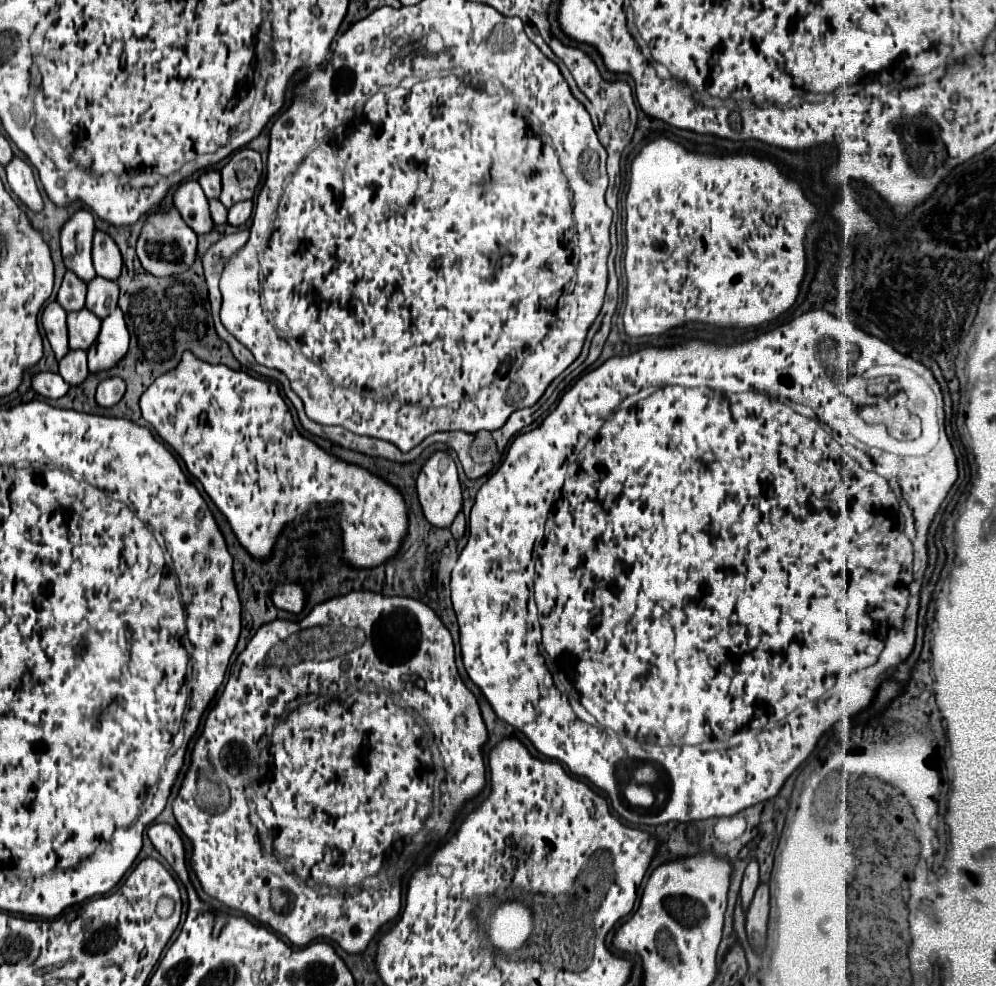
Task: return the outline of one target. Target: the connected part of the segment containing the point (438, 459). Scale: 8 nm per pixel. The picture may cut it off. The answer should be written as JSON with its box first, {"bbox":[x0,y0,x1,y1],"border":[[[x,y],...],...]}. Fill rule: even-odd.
{"bbox":[416,451,462,527],"border":[[[444,451],[434,453],[422,467],[416,489],[426,519],[434,527],[450,527],[462,511],[462,491],[454,459]]]}

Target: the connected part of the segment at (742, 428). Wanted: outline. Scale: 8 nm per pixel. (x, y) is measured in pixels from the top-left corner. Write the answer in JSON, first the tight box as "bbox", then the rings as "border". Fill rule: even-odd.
{"bbox":[450,309,958,825],"border":[[[812,309],[794,321],[744,343],[722,345],[714,341],[690,339],[674,347],[646,347],[632,355],[610,357],[600,367],[583,374],[576,385],[564,393],[558,407],[536,429],[522,433],[512,441],[504,463],[492,473],[476,495],[476,503],[470,513],[468,543],[456,561],[450,581],[452,605],[460,625],[462,661],[468,677],[480,687],[502,721],[522,731],[542,755],[566,763],[574,775],[586,777],[598,789],[606,791],[614,811],[634,825],[730,817],[756,803],[776,797],[786,779],[810,757],[820,737],[844,717],[854,717],[868,709],[882,681],[888,679],[892,669],[898,669],[898,665],[904,663],[914,649],[916,627],[902,627],[908,597],[912,605],[918,605],[924,571],[928,567],[928,529],[950,487],[958,479],[956,455],[952,451],[944,421],[942,391],[928,367],[898,353],[882,339],[858,329],[852,321],[838,319],[824,309]],[[879,381],[896,381],[908,397],[906,409],[916,413],[922,421],[922,435],[916,439],[896,439],[902,443],[904,453],[890,453],[870,447],[852,437],[846,429],[846,417],[850,413],[862,419],[856,413],[852,397],[860,393],[862,387],[866,387],[866,393],[870,395],[882,395],[886,391],[886,382]],[[886,479],[898,479],[902,497],[914,509],[916,529],[920,529],[920,541],[914,539],[914,549],[912,541],[904,533],[898,497]],[[530,585],[538,607],[538,631],[528,609]],[[554,677],[580,699],[590,715],[596,717],[600,729],[576,719],[568,697],[558,691]],[[684,745],[700,745],[704,749],[684,749]],[[626,758],[656,763],[668,773],[670,797],[664,809],[644,813],[638,813],[636,809],[632,811],[622,793],[618,793],[618,785],[610,769],[620,759]]]}

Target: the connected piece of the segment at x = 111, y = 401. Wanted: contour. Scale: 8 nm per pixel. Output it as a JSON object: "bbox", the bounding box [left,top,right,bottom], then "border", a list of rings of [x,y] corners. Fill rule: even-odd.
{"bbox":[96,377,126,407],"border":[[[118,377],[106,379],[106,381],[102,381],[98,385],[96,401],[98,401],[100,407],[112,407],[112,405],[116,405],[122,399],[124,391],[126,391],[126,385],[124,385],[122,379],[118,379]]]}

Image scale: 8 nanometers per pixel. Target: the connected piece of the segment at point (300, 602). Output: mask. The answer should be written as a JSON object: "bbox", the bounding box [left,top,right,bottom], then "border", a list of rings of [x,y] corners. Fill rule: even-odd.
{"bbox":[272,583,304,613],"border":[[[284,583],[274,589],[272,601],[278,609],[284,609],[290,613],[300,613],[304,607],[304,589],[294,583]]]}

